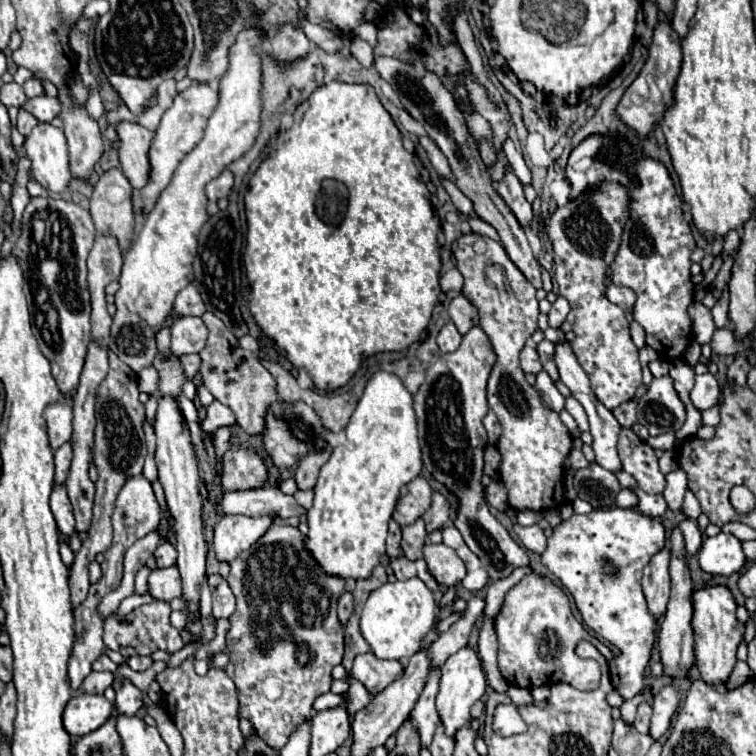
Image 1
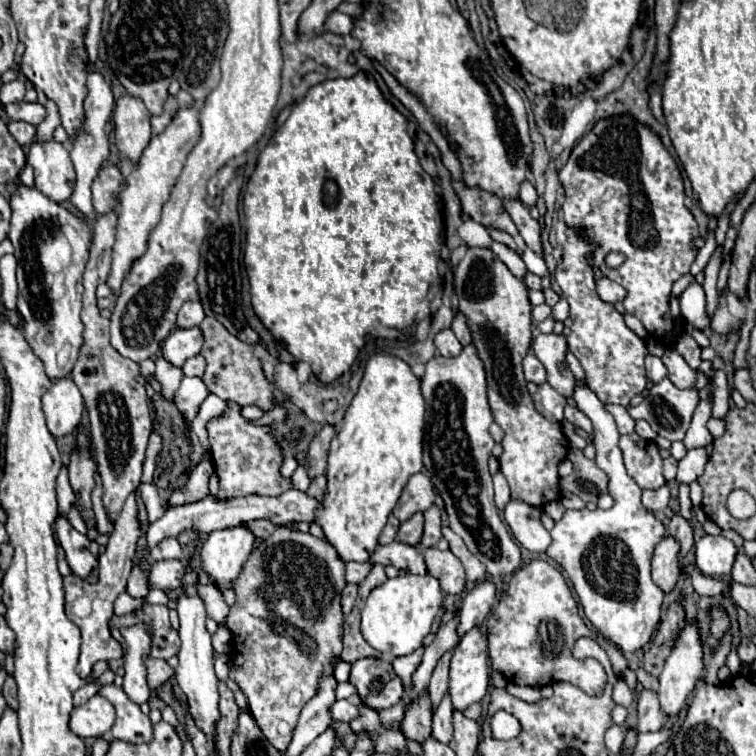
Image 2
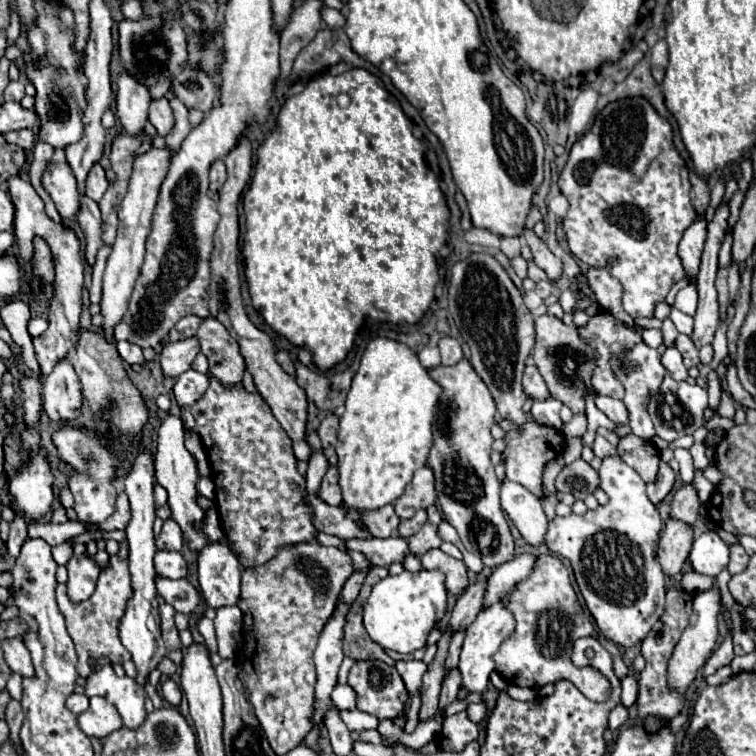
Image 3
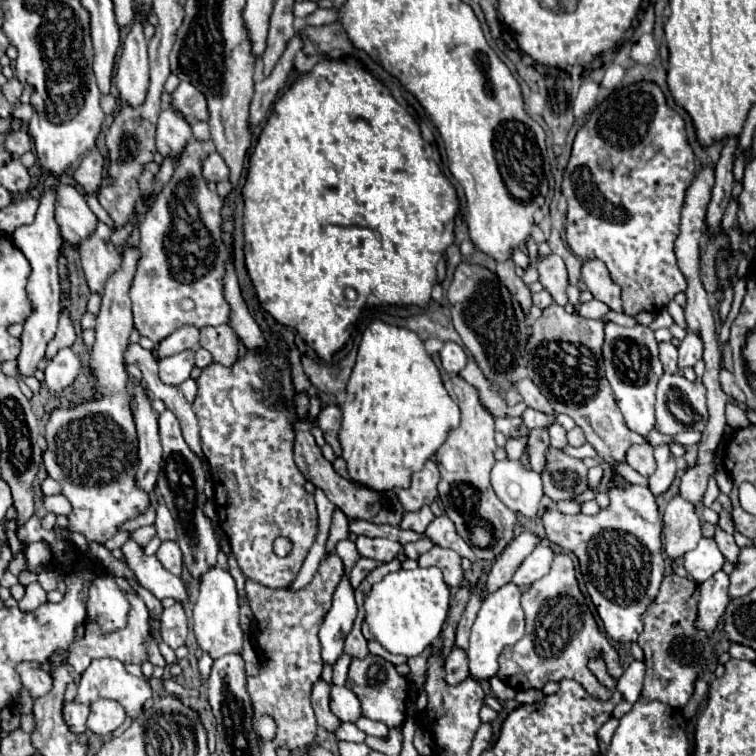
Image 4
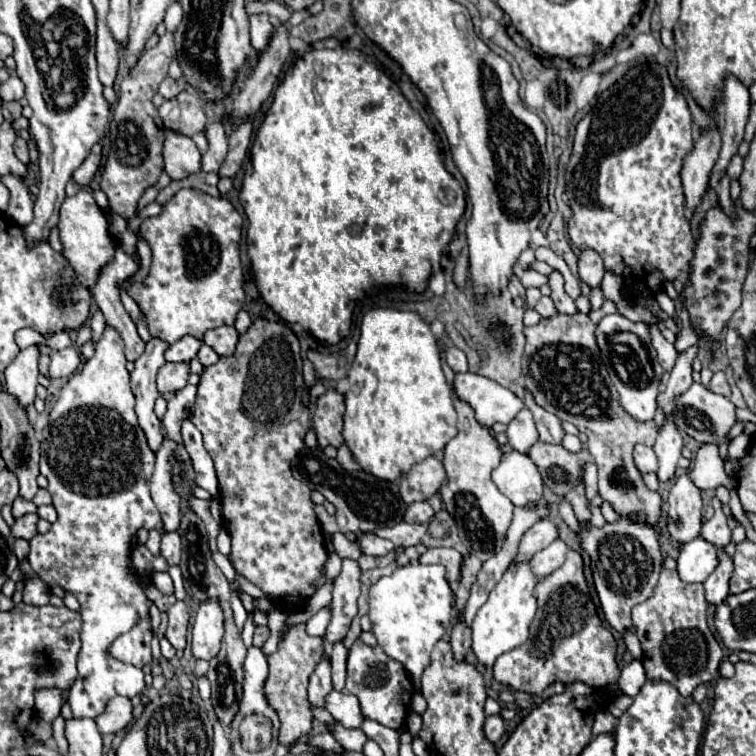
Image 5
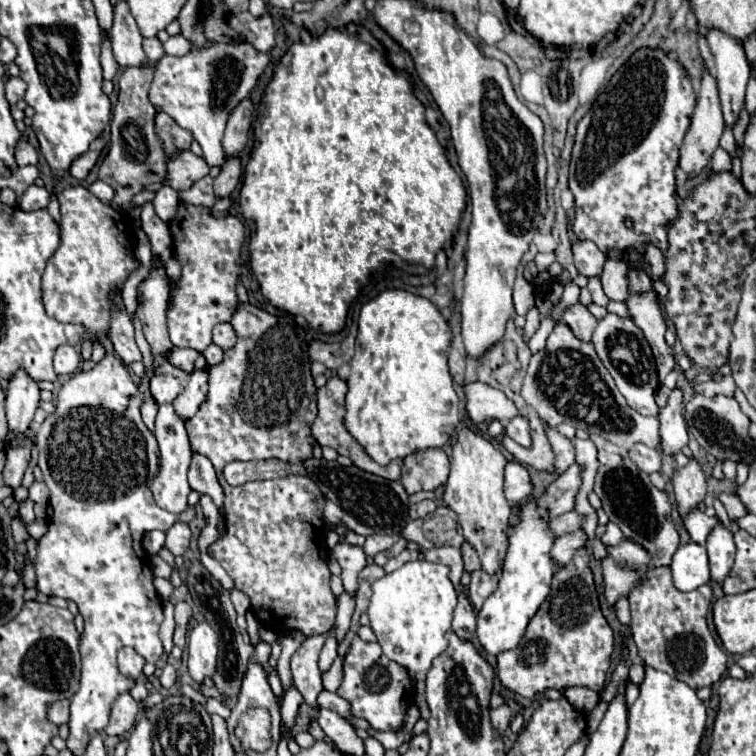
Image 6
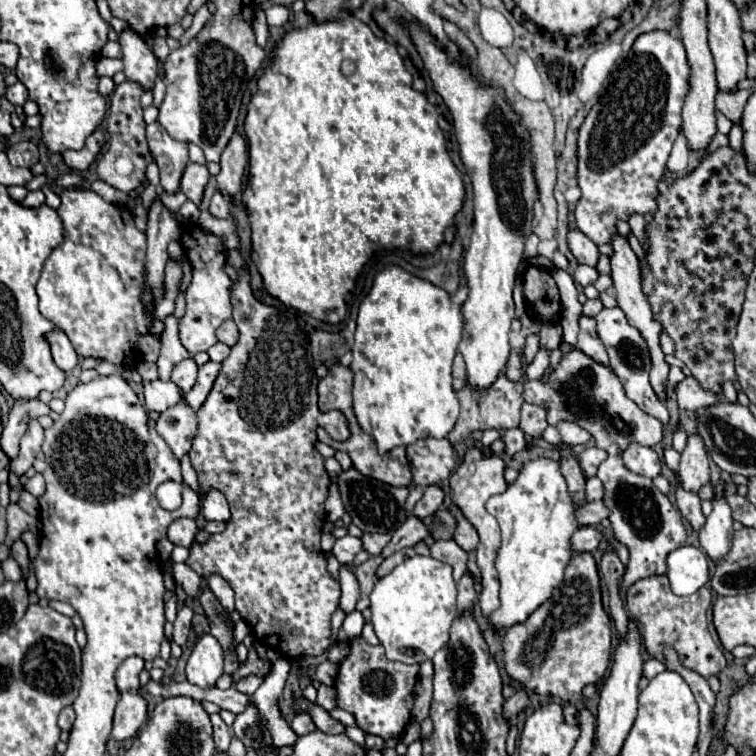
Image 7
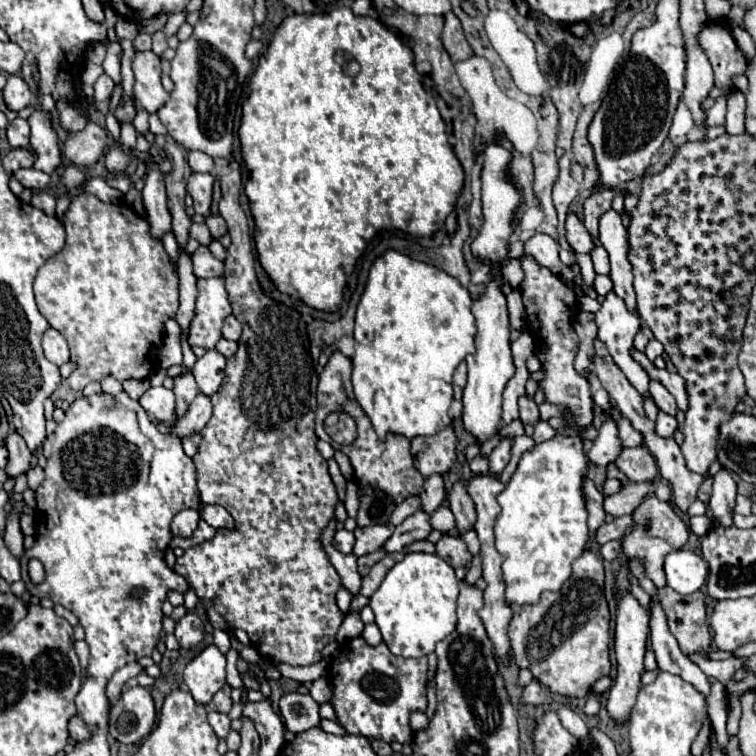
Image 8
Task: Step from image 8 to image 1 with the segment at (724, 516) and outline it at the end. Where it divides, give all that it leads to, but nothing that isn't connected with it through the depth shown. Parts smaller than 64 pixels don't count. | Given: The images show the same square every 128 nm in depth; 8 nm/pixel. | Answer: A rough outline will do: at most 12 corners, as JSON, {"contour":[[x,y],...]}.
{"contour":[[666,684],[652,700],[650,736],[668,730],[680,690]]}

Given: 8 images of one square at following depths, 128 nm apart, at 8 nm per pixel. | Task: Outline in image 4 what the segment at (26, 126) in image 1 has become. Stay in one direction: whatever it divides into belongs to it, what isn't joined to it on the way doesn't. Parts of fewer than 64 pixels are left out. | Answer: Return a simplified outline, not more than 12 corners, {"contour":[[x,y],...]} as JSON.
{"contour":[[26,130],[12,132],[6,150],[22,156],[32,150]]}

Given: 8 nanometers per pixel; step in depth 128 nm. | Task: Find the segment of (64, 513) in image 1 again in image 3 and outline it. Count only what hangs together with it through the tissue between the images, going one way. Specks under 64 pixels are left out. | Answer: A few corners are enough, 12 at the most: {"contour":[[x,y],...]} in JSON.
{"contour":[[84,544],[74,546],[66,588],[70,602],[88,600],[100,568],[86,558]]}

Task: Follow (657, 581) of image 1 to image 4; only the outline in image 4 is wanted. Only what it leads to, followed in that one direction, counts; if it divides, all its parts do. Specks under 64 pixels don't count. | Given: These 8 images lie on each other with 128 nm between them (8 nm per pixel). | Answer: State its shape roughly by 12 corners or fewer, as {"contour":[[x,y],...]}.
{"contour":[[676,494],[664,510],[664,542],[672,560],[702,538],[694,504]]}

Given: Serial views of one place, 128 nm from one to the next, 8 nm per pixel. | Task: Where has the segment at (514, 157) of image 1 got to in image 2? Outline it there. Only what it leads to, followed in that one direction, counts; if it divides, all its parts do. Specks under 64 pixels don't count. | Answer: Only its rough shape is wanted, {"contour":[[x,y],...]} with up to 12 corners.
{"contour":[[530,182],[522,184],[520,200],[526,208],[536,206],[538,194]]}

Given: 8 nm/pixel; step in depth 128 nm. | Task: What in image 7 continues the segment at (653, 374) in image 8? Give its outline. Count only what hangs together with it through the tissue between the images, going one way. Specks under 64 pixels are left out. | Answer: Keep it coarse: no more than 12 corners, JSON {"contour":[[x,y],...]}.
{"contour":[[692,376],[676,384],[676,402],[682,410],[698,412],[718,404]]}

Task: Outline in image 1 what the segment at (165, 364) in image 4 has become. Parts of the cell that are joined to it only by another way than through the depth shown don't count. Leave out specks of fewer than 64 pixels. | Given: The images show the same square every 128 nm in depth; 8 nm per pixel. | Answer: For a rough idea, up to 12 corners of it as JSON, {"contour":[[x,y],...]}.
{"contour":[[178,316],[170,328],[176,358],[200,352],[208,338],[202,318]]}

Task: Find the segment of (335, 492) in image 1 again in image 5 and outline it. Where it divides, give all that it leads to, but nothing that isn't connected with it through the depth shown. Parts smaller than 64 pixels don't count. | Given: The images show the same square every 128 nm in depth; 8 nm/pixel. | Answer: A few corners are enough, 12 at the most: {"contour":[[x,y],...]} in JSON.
{"contour":[[368,310],[344,438],[394,482],[456,436],[418,312]]}

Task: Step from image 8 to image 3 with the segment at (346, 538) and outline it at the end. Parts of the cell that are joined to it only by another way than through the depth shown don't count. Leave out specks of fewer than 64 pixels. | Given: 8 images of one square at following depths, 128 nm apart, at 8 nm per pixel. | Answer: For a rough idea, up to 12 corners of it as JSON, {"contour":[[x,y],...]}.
{"contour":[[338,602],[314,650],[318,670],[314,722],[304,744],[318,740],[322,704],[342,664],[342,636],[350,604]]}

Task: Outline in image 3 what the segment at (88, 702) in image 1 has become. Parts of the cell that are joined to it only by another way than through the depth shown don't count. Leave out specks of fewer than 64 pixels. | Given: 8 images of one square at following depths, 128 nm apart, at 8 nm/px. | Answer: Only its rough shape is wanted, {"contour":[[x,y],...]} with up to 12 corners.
{"contour":[[90,698],[78,716],[86,736],[106,738],[122,718],[106,698]]}

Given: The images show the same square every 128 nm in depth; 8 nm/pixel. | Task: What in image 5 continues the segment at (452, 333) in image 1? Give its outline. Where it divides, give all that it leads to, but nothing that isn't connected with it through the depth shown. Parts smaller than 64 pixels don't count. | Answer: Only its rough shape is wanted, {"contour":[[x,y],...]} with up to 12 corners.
{"contour":[[450,346],[446,364],[458,374],[468,370],[466,354]]}

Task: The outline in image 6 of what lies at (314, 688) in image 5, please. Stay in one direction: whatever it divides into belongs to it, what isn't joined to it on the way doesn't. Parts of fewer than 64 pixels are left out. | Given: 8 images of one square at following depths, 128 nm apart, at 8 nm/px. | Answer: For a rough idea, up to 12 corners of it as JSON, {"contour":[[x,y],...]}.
{"contour":[[332,628],[322,654],[320,654],[320,670],[332,666],[336,658],[338,646],[336,630]]}

